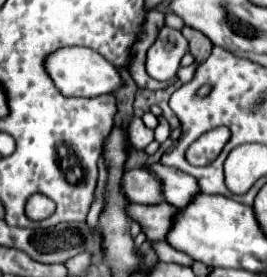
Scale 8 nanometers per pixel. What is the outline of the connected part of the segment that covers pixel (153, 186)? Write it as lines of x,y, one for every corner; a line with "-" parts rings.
128,169
122,187
132,203
156,205
164,201
164,185
160,185
160,179
148,169

